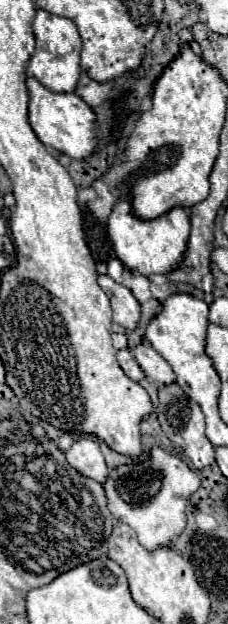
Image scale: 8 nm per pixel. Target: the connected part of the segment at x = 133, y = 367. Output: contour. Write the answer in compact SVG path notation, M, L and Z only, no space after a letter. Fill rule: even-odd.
M122 348L122 350L118 350L118 354L116 354L116 360L118 360L120 368L124 370L124 374L126 374L126 376L130 376L134 382L140 382L140 380L144 378L144 372L142 372L142 368L138 366L138 362L134 360L134 356L132 356L132 352L130 352L128 348Z

